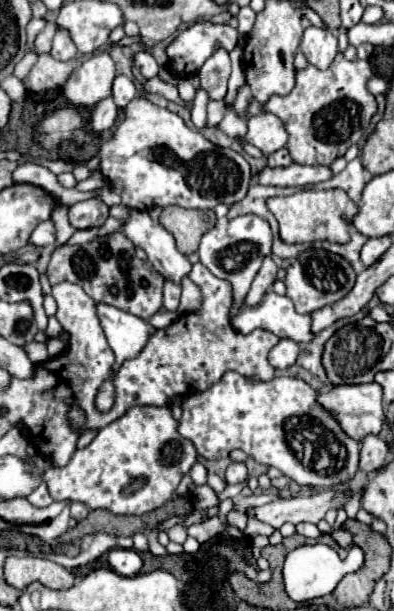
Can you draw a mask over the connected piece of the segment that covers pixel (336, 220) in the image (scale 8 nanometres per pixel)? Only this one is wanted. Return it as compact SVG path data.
M301 190L285 198L269 198L269 210L279 222L279 234L285 242L317 242L329 240L337 244L349 242L351 216L359 210L345 190Z

